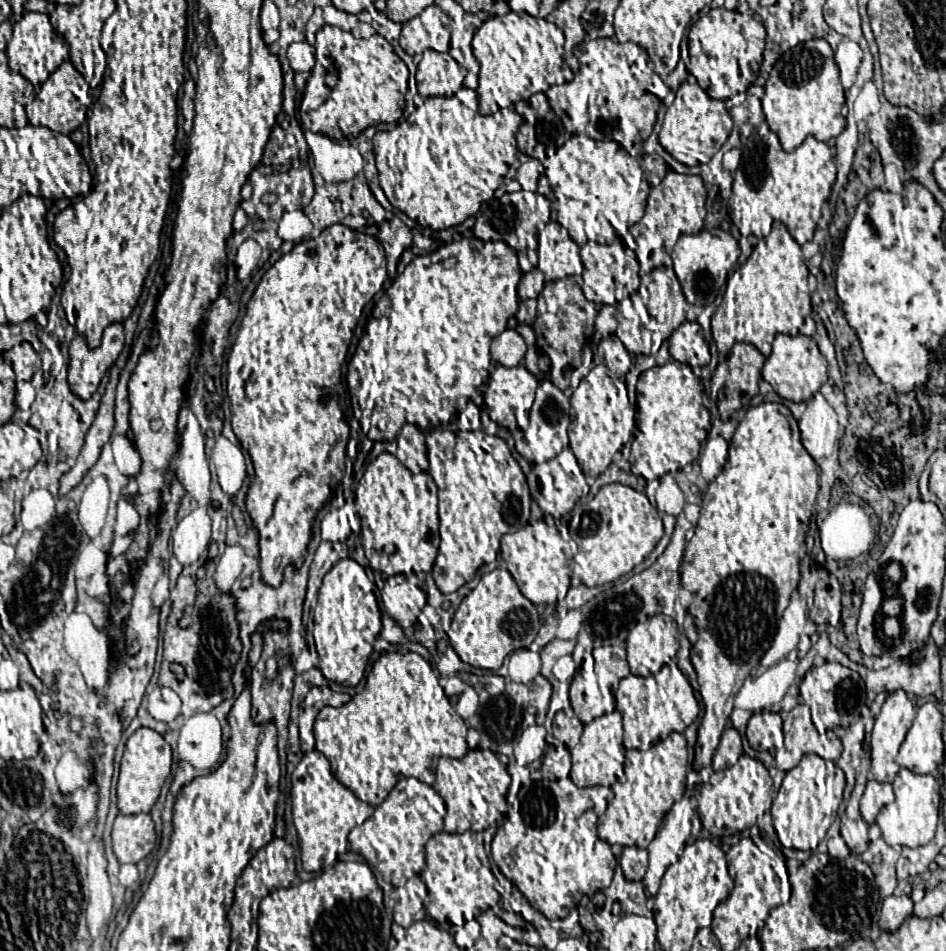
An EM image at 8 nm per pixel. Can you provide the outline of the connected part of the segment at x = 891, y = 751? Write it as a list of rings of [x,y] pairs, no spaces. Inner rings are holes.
[[[897,689],[897,691],[887,695],[879,715],[875,717],[875,727],[871,731],[871,773],[881,783],[885,783],[885,781],[893,783],[893,779],[895,779],[895,775],[899,771],[899,765],[895,763],[895,757],[897,757],[897,751],[899,751],[907,731],[913,725],[915,713],[917,713],[915,703],[907,697],[907,693],[903,689]]]

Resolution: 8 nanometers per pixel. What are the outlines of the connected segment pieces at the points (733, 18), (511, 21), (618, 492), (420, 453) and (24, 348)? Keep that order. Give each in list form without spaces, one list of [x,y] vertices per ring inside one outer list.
[[[719,7],[711,9],[690,28],[680,45],[680,59],[709,97],[725,101],[735,94],[745,93],[757,79],[763,59],[763,47],[765,27],[755,21],[751,13],[727,11]]]
[[[510,11],[503,17],[493,17],[485,21],[475,37],[473,37],[473,55],[481,65],[479,71],[479,103],[495,101],[499,107],[509,107],[521,99],[529,99],[539,91],[547,91],[552,85],[561,85],[570,82],[574,75],[564,59],[565,37],[561,29],[545,18],[532,17],[525,12],[515,13]]]
[[[611,483],[601,487],[589,503],[575,505],[569,519],[569,535],[579,545],[579,553],[571,559],[571,571],[581,579],[583,585],[599,587],[627,575],[635,565],[639,565],[645,559],[647,553],[655,549],[659,539],[663,537],[663,521],[657,509],[649,503],[649,499],[643,493],[621,483]]]
[[[403,425],[403,428],[401,429],[401,433],[399,433],[399,436],[397,437],[397,453],[391,454],[391,455],[397,455],[397,459],[411,471],[411,473],[429,473],[429,462],[427,458],[427,447],[425,444],[425,435],[415,427],[415,425]]]
[[[23,341],[6,352],[6,360],[11,363],[16,381],[29,381],[41,368],[41,358],[29,342]]]

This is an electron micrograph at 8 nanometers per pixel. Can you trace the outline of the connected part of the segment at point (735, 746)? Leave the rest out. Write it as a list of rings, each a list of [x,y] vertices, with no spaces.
[[[727,727],[721,735],[721,743],[713,755],[713,769],[727,769],[737,763],[739,755],[743,753],[741,749],[741,735],[737,733],[735,727]]]

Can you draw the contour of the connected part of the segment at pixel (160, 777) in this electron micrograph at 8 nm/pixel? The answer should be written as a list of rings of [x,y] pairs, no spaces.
[[[149,727],[137,729],[125,745],[125,753],[121,759],[121,773],[117,783],[117,805],[123,815],[149,813],[155,805],[165,779],[171,773],[171,747],[157,731]]]

